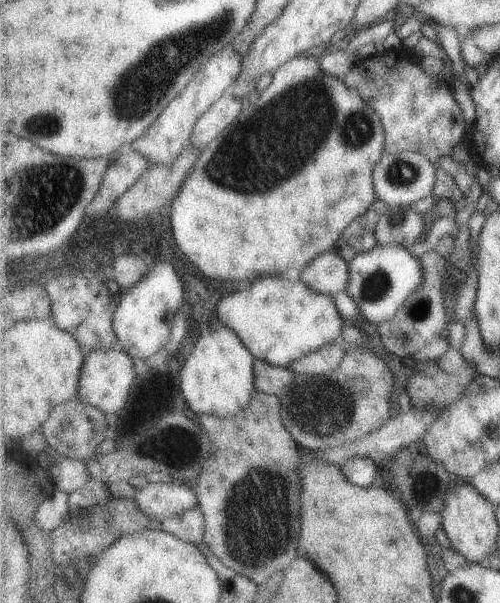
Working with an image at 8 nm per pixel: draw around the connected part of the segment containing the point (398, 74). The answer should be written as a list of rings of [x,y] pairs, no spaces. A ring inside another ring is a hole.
[[[404,46],[399,50],[376,53],[370,59],[360,60],[344,81],[363,91],[366,99],[383,117],[387,129],[390,153],[416,151],[424,153],[435,164],[440,157],[450,156],[452,149],[464,137],[464,115],[446,85],[440,85],[440,77],[426,73],[422,58]]]

